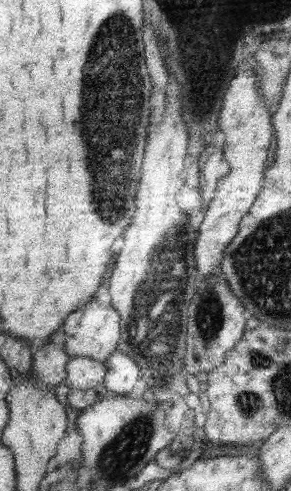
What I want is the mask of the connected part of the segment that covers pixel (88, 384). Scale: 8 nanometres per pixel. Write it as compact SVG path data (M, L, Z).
M73 356L66 363L66 379L63 381L71 390L93 390L102 383L106 367L87 356Z

